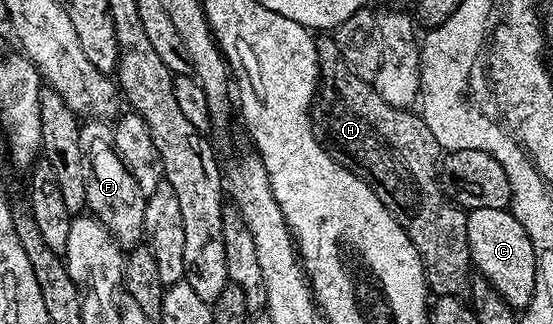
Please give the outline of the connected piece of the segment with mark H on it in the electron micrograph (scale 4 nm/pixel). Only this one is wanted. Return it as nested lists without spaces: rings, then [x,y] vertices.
[[[332,35],[316,37],[316,51],[320,64],[320,83],[316,100],[310,110],[312,134],[316,142],[327,149],[328,154],[346,171],[356,173],[382,199],[382,203],[404,228],[414,247],[424,258],[424,273],[428,277],[429,290],[436,297],[463,298],[471,290],[474,266],[470,243],[467,242],[468,213],[461,209],[442,184],[442,150],[423,116],[412,114],[408,109],[396,109],[382,95],[375,84],[363,81],[346,65]]]

